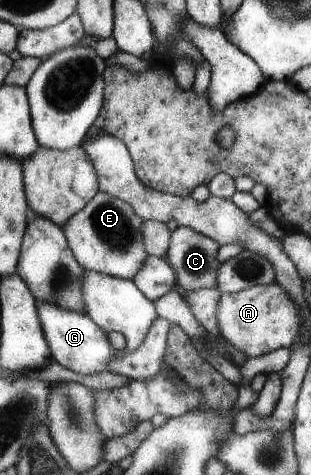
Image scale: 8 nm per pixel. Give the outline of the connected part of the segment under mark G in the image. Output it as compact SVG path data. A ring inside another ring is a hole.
M39 302L39 318L43 323L44 335L51 344L54 361L77 374L92 375L100 372L110 372L118 375L125 375L128 378L139 379L145 376L150 370L155 370L163 365L163 359L167 351L167 337L170 331L170 322L159 318L152 330L136 350L128 348L114 349L108 332L104 331L90 316L64 310L52 302Z

